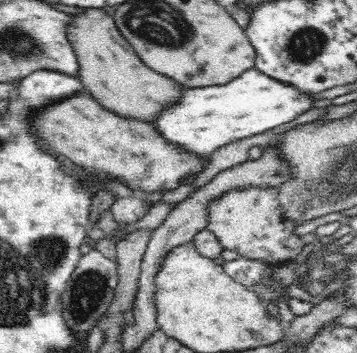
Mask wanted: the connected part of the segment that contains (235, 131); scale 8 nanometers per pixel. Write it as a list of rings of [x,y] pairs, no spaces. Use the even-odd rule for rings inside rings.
[[[254,68],[227,84],[186,88],[181,103],[163,110],[155,127],[169,142],[208,158],[215,149],[227,143],[264,135],[269,129],[293,121],[315,108],[313,96],[316,95],[301,92],[295,86],[275,80]]]

